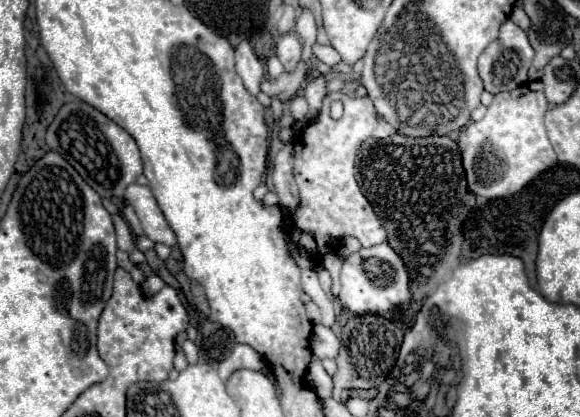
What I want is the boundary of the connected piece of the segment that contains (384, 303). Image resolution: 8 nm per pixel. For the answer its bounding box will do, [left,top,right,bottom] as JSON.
[339,243,411,315]

